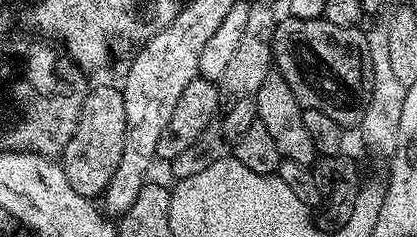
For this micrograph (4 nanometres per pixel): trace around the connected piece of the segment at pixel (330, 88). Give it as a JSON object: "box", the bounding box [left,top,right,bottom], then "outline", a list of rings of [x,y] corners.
{"box":[272,20,372,130],"outline":[[[325,20],[279,21],[272,39],[275,71],[286,78],[300,107],[322,110],[345,130],[359,129],[372,93],[372,59],[368,38],[359,27],[334,26]]]}

